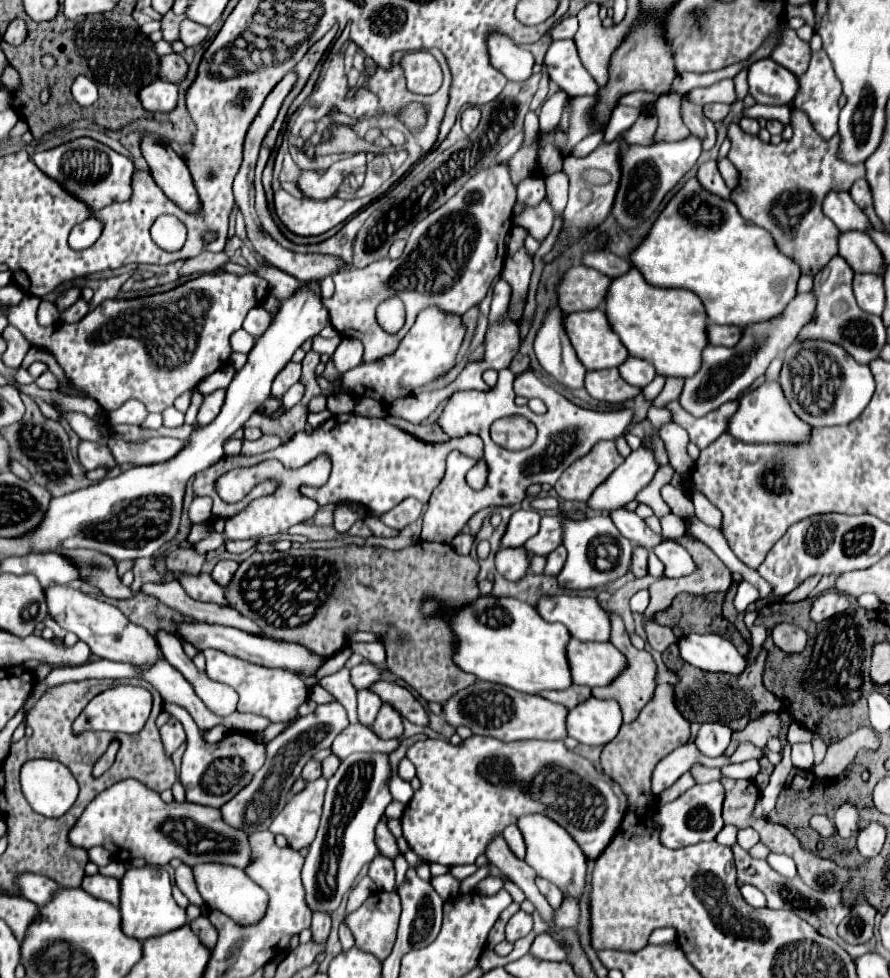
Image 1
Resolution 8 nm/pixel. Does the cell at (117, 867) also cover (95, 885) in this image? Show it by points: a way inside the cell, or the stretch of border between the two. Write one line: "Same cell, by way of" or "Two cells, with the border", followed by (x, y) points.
Two cells, with the border (98, 873), (120, 880)

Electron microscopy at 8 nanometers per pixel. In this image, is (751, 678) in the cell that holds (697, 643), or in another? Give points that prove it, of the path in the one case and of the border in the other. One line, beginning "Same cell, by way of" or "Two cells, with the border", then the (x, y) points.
Two cells, with the border (678, 643), (679, 656), (687, 664), (699, 668), (703, 672), (739, 675), (745, 671), (746, 663), (748, 662)

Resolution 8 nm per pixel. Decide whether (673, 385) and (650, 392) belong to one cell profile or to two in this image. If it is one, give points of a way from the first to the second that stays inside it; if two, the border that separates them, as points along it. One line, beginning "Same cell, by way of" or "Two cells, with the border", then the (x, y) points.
Two cells, with the border (653, 402), (655, 401), (655, 398), (663, 391), (666, 382), (666, 377)

